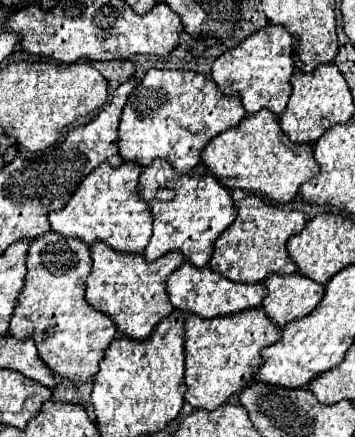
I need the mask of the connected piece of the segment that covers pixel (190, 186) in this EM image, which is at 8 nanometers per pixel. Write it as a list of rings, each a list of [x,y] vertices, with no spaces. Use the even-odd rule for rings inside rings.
[[[155,159],[143,169],[139,179],[141,197],[149,203],[153,213],[153,235],[143,251],[147,261],[155,261],[161,255],[179,249],[185,259],[197,267],[205,267],[213,255],[213,243],[221,231],[225,231],[237,217],[237,207],[233,203],[231,191],[221,185],[213,175],[177,175],[167,159]],[[161,187],[175,189],[173,201],[155,199],[155,191]]]

